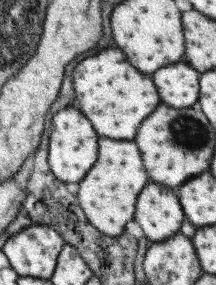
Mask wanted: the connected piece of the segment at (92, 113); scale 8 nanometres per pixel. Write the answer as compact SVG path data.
M107 49L82 60L73 69L73 81L79 109L91 121L100 138L131 141L141 121L159 105L159 95L153 81L133 69L119 49Z

